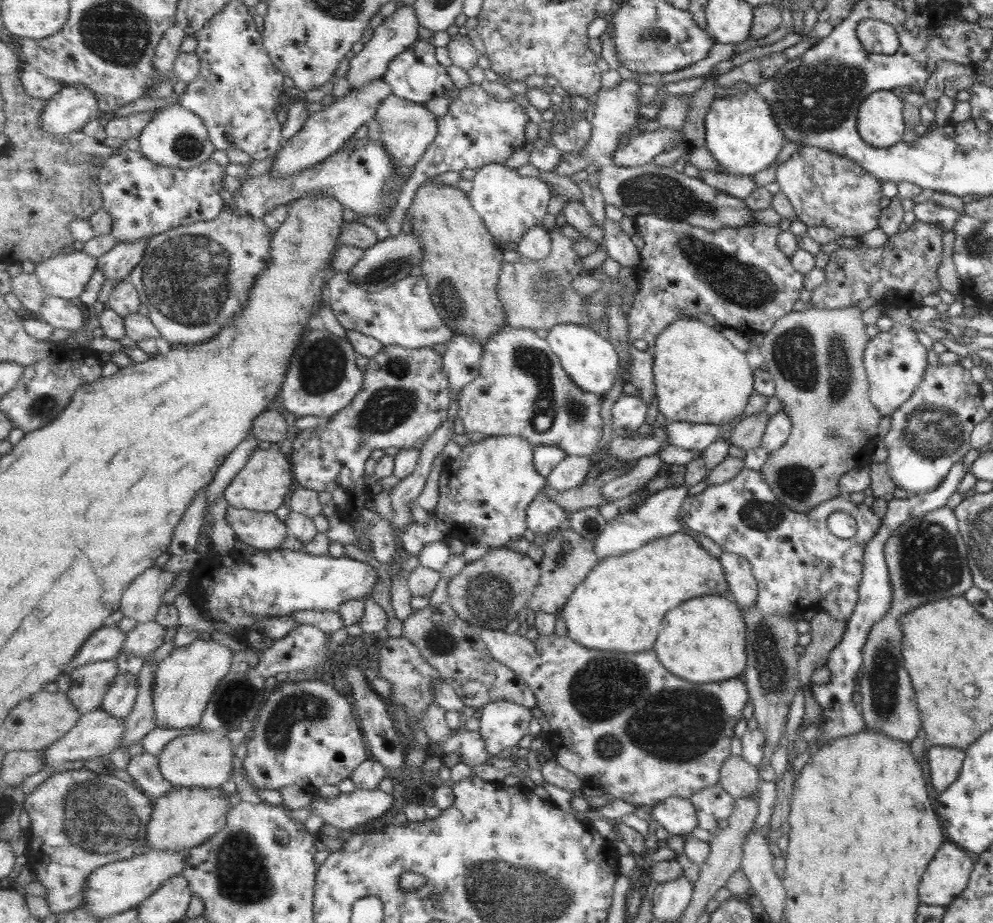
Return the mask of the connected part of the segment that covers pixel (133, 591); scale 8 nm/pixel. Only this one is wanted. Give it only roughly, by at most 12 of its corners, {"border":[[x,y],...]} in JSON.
{"border":[[156,566],[126,589],[121,612],[157,620],[178,573]]}

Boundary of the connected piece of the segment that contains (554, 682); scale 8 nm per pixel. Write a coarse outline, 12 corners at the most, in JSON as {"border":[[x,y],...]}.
{"border":[[482,629],[557,762],[640,807],[714,786],[742,678]]}

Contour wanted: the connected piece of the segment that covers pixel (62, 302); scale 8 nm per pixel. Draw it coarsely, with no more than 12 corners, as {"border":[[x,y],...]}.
{"border":[[52,294],[38,317],[56,328],[84,330],[86,318],[68,299]]}

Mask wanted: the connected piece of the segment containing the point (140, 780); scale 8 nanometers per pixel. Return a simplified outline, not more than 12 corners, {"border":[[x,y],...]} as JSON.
{"border":[[144,751],[127,771],[155,799],[176,785],[166,778],[160,759]]}

